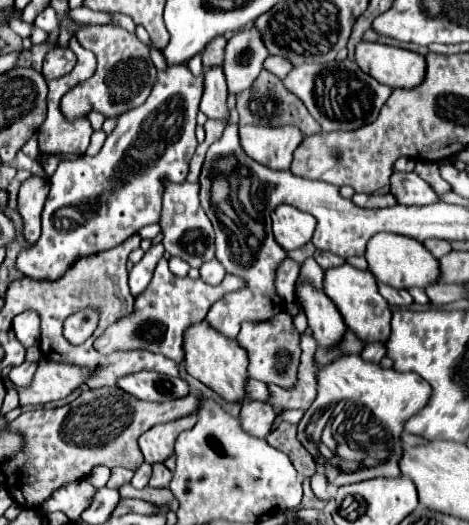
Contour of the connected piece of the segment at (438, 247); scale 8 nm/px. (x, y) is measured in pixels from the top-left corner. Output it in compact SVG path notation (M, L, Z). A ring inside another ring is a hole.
M431 240L431 242L423 242L425 248L435 256L435 258L441 258L445 254L451 252L451 244L449 242L443 242L443 240Z

